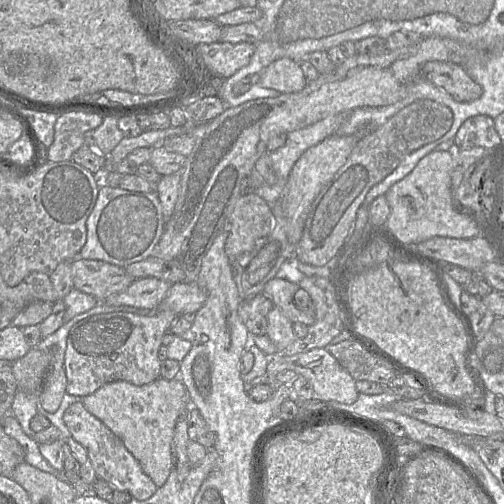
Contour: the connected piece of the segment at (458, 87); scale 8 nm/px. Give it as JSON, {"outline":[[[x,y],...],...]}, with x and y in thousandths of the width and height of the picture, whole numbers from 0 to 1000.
{"outline":[[[847,123],[835,135],[835,151],[911,202],[940,200],[958,185],[954,169],[929,147],[923,133],[905,125]]]}

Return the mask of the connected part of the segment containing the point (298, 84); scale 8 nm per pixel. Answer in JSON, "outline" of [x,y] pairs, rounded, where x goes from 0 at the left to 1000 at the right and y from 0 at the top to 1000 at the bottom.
{"outline":[[[558,115],[524,137],[512,165],[524,175],[571,187],[601,179],[609,159],[593,121]]]}

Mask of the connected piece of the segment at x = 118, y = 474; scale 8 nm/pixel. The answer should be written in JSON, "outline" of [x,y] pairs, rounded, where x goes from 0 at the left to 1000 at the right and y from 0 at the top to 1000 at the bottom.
{"outline":[[[161,798],[137,806],[127,817],[125,833],[141,867],[169,889],[194,948],[208,952],[232,972],[256,976],[262,988],[278,994],[306,982],[313,966],[286,938],[276,917],[250,891],[244,877],[198,833],[179,821]]]}

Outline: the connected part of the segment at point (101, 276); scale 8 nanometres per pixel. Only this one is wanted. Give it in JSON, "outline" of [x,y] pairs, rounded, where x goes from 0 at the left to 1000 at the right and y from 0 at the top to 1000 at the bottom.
{"outline":[[[153,510],[141,532],[147,571],[192,597],[246,577],[264,558],[246,532],[208,518]]]}

